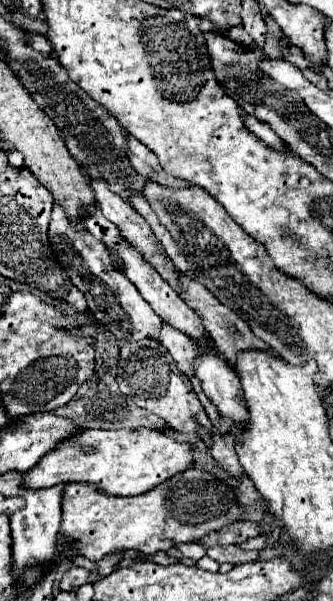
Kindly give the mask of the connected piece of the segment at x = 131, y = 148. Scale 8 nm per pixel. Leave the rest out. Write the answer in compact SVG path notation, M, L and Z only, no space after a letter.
M126 132L126 154L130 154L130 164L138 170L138 174L142 174L142 176L146 176L146 178L150 178L154 182L160 182L164 186L172 186L172 188L188 186L188 182L166 174L162 170L158 158L156 158L156 154L150 152L142 142L132 138L128 132Z

